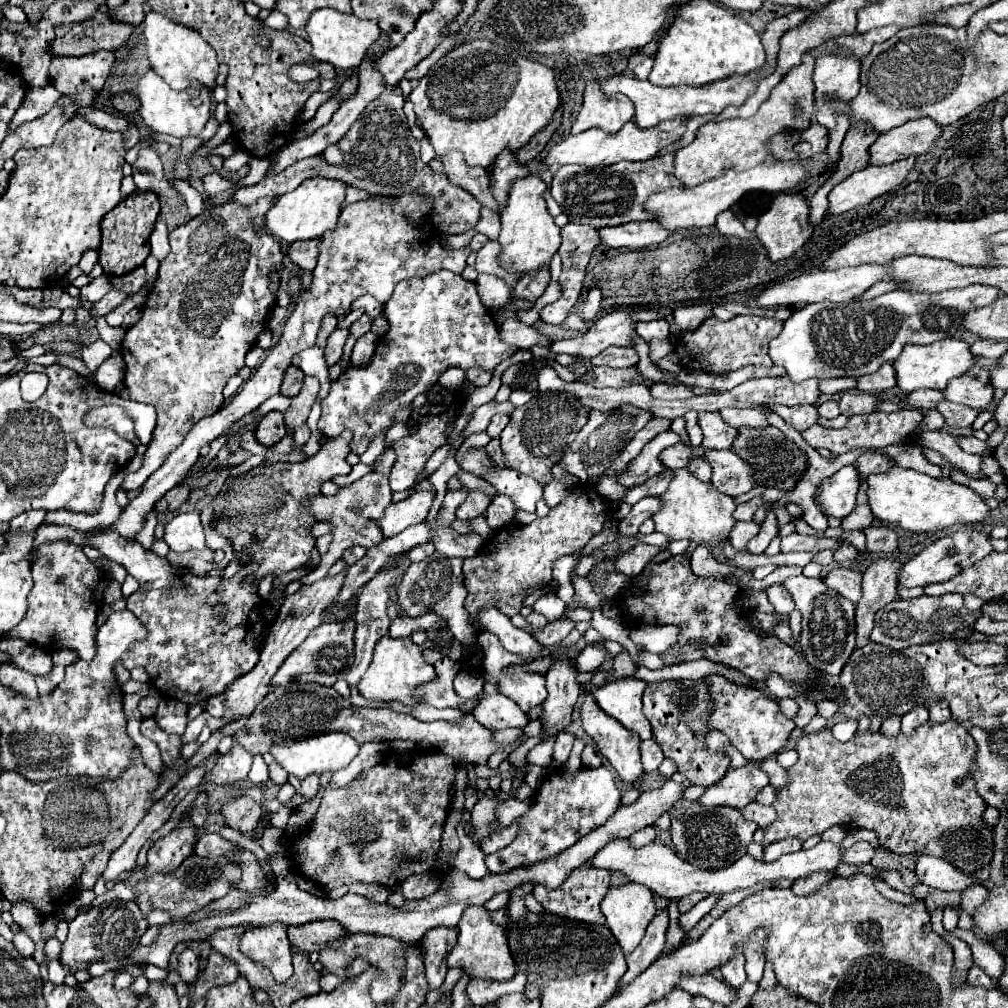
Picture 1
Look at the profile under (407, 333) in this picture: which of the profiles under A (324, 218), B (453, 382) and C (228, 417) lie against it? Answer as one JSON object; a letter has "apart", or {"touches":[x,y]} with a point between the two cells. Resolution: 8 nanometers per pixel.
{"A":"apart","B":{"touches":[448,368]},"C":{"touches":[421,276]}}

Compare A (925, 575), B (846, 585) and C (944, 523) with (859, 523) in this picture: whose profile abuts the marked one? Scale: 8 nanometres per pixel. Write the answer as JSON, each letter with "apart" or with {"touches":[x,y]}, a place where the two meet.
{"A":"apart","B":"apart","C":{"touches":[871,511]}}

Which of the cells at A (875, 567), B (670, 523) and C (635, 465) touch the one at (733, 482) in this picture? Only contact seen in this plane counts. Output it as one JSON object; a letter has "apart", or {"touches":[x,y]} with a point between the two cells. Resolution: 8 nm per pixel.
{"A":"apart","B":{"touches":[720,490]},"C":"apart"}

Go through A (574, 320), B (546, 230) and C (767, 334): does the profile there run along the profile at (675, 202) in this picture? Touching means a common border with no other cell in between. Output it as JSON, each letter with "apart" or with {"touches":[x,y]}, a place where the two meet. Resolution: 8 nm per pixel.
{"A":"apart","B":"apart","C":"apart"}

